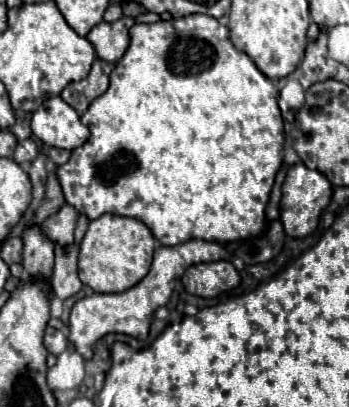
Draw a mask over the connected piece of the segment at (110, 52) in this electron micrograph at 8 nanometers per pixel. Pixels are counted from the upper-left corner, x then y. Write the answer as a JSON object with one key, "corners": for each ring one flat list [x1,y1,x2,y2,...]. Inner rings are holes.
{"corners":[[123,16,115,22,101,22,87,34,87,40,95,44,99,58,107,62,115,62,125,54,129,46,129,30,133,24,135,18,131,16]]}

